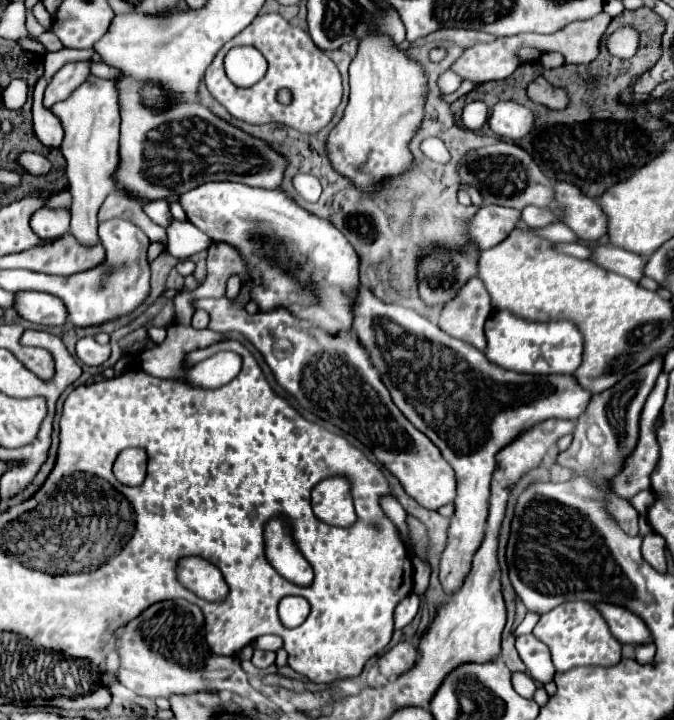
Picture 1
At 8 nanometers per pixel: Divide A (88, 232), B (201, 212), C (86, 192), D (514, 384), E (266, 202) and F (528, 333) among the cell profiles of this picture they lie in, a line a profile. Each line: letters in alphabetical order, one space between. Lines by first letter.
A C
B E
D
F

